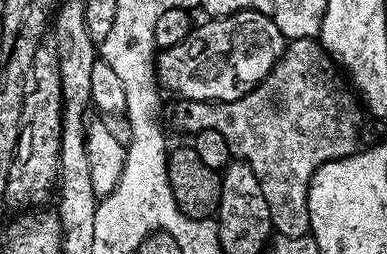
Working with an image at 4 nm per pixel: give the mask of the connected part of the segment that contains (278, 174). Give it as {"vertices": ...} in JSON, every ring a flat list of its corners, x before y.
{"vertices":[[303,37,288,41,284,54,276,66,246,95,233,101,189,101,179,102,176,109,176,125,189,135,206,131,219,131,230,143,233,158,245,161,258,175,262,183,262,195,266,195,266,207,270,207,273,230,281,237,306,237,310,233,308,214,308,188,312,176,331,161,349,157,361,148,360,126,362,105,357,94,350,88,345,74,341,72,332,57,319,40]]}

